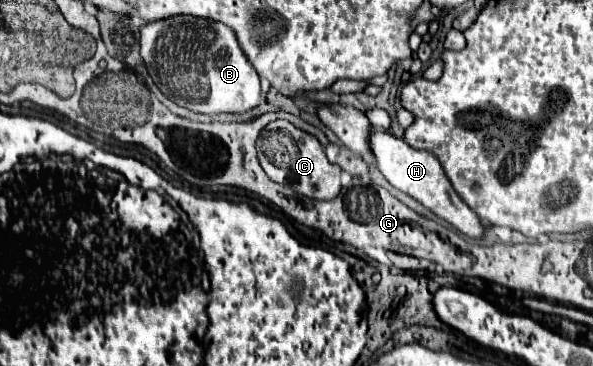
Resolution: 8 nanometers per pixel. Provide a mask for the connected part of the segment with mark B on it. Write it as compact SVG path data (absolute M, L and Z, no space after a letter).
M169 17L167 21L149 21L141 27L141 57L147 65L149 75L157 83L157 87L177 105L187 107L197 113L243 113L259 105L261 85L259 75L253 65L247 61L235 33L231 27L203 19L203 17Z

